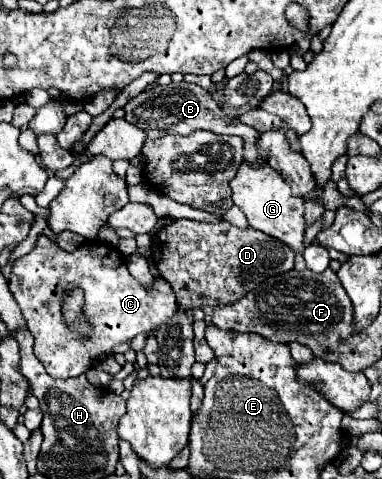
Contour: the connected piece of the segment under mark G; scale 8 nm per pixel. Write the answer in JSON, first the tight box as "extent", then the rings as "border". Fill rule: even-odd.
{"extent":[231,164,305,253],"border":[[[243,164],[235,178],[231,180],[233,190],[233,202],[243,210],[247,216],[247,222],[251,228],[261,230],[273,238],[281,240],[295,253],[302,253],[305,234],[304,203],[302,198],[292,195],[290,186],[277,174],[271,166],[253,168],[249,164]]]}

